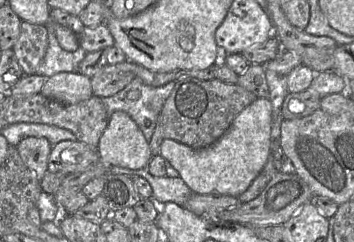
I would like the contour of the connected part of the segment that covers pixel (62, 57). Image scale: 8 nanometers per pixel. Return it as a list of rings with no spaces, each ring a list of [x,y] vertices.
[[[53,21],[45,26],[48,32],[48,47],[36,74],[49,78],[62,72],[78,72],[79,64],[86,56],[87,51],[81,46],[74,52],[64,50],[57,40]]]

